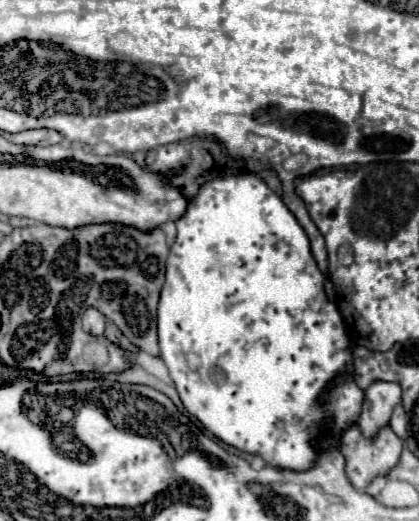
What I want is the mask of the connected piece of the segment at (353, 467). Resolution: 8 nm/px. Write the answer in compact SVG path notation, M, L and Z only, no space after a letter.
M353 423L353 425L349 425L349 427L343 431L341 451L343 451L345 461L347 461L347 477L349 477L351 485L353 485L357 491L365 491L375 477L387 475L387 473L397 465L397 459L401 459L403 441L401 441L401 437L395 435L395 431L393 431L389 425L381 427L375 437L365 437L365 435L361 433L359 425Z

